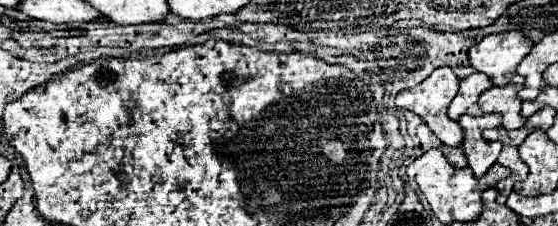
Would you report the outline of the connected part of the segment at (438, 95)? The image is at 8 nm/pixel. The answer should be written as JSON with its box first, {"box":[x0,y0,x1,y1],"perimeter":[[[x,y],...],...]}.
{"box":[395,68,463,146],"perimeter":[[[437,68],[437,70],[433,70],[433,74],[427,80],[423,80],[415,88],[407,88],[407,90],[399,92],[397,98],[395,98],[395,104],[399,108],[405,108],[405,110],[411,110],[411,112],[419,114],[423,118],[423,122],[433,130],[433,134],[443,144],[459,146],[463,142],[461,126],[459,126],[459,122],[455,122],[447,116],[447,108],[449,108],[451,100],[457,96],[457,90],[459,90],[459,78],[455,76],[455,72],[451,68]]]}

